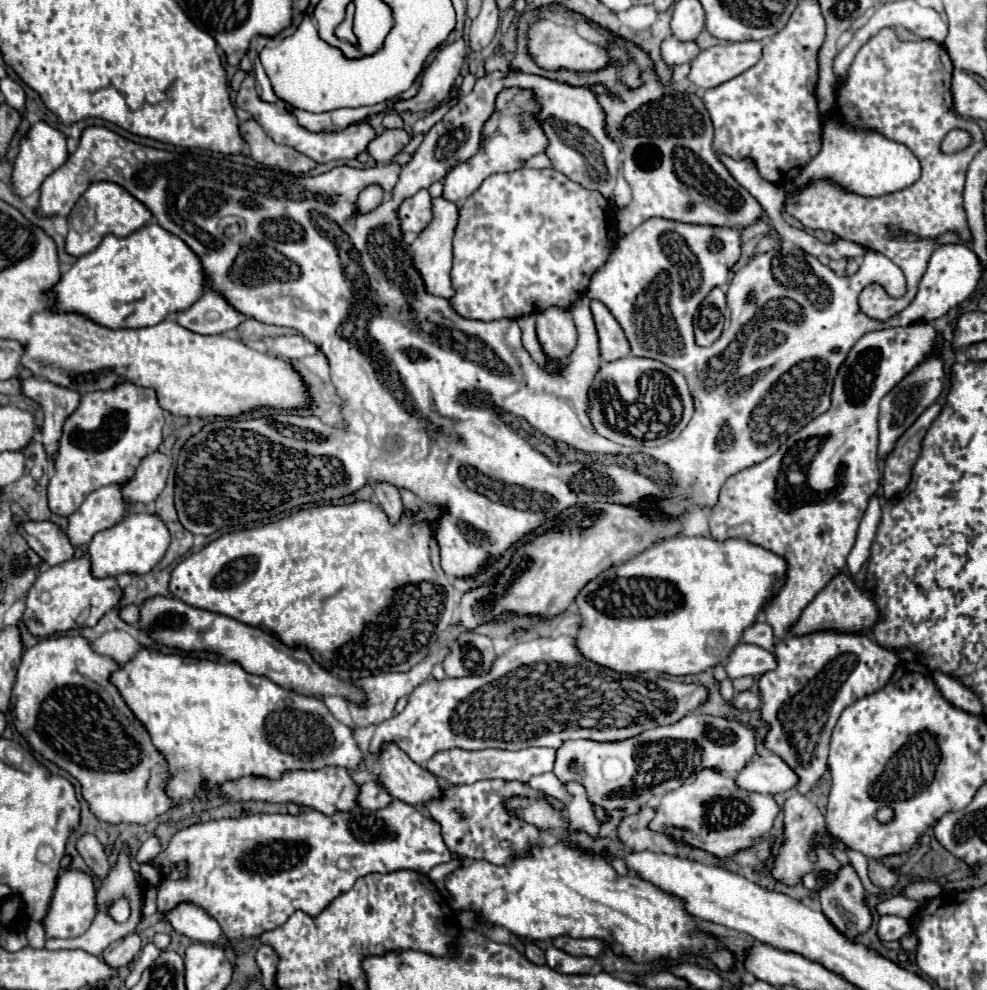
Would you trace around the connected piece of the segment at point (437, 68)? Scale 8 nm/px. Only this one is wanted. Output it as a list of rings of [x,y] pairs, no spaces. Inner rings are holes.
[[[445,46],[437,52],[435,60],[427,66],[421,78],[421,88],[411,100],[399,100],[393,108],[395,112],[427,112],[433,110],[445,96],[449,96],[451,86],[459,74],[455,64],[455,46]]]

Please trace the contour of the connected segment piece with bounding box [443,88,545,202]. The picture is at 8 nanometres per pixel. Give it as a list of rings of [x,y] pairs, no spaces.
[[[509,88],[497,96],[497,112],[491,116],[491,120],[483,128],[483,140],[479,152],[457,164],[443,180],[443,198],[449,202],[461,202],[469,198],[481,182],[491,174],[501,172],[513,172],[523,166],[523,162],[539,152],[545,152],[545,134],[541,132],[541,126],[534,119],[537,112],[537,104],[531,100],[531,92],[521,92],[519,88]]]

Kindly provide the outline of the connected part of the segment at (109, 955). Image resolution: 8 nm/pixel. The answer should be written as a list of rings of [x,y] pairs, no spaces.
[[[129,934],[129,936],[109,944],[103,952],[103,960],[111,968],[121,968],[121,966],[131,964],[139,952],[141,952],[141,938],[137,934]]]

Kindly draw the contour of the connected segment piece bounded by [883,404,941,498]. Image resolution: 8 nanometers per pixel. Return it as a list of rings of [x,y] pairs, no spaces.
[[[941,404],[929,406],[915,420],[915,424],[905,432],[905,436],[901,436],[901,440],[897,442],[897,448],[885,460],[885,470],[883,470],[883,492],[885,492],[885,498],[893,498],[897,492],[903,492],[905,486],[909,484],[913,464],[919,458],[921,440],[923,440],[925,432],[929,430],[931,422],[939,416],[939,412],[941,412]]]

